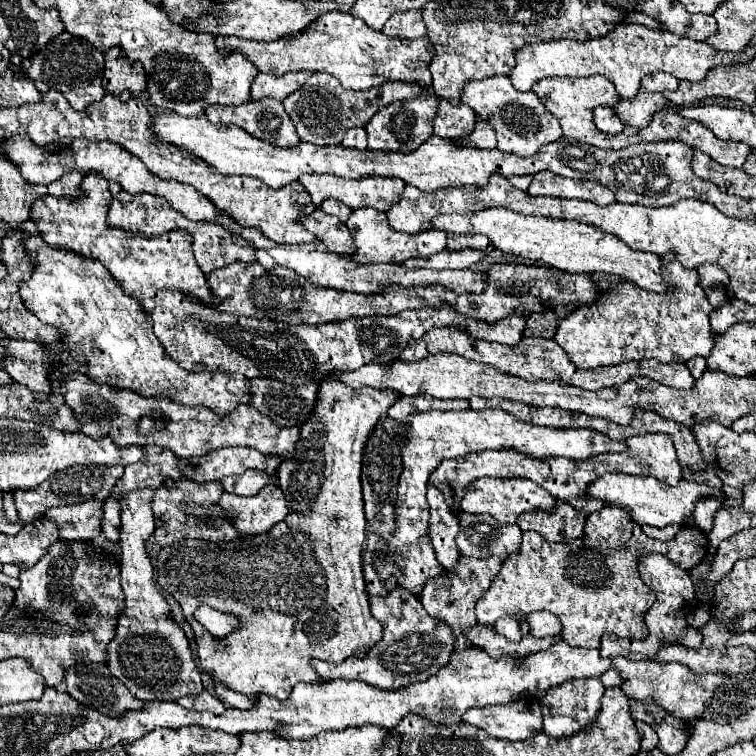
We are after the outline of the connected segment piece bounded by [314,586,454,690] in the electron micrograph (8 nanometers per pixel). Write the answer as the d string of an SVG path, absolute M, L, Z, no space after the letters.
M396 586L394 590L388 590L386 596L370 596L368 600L372 616L384 626L382 640L372 648L368 648L364 656L352 656L338 666L314 660L314 670L318 672L318 676L322 676L324 680L336 680L336 678L362 680L366 684L390 690L422 682L448 664L454 642L452 632L438 618L432 618L412 592Z

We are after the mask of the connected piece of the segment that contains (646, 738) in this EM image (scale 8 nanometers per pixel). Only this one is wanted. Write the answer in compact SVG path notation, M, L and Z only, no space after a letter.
M636 720L636 728L640 732L640 738L642 738L642 750L654 750L656 744L658 744L658 736L656 732L642 720Z

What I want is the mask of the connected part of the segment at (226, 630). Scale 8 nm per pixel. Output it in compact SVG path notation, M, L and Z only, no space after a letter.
M206 604L198 606L196 610L196 620L216 638L224 638L226 634L230 634L234 628L238 628L238 618L230 616L230 614L222 614Z

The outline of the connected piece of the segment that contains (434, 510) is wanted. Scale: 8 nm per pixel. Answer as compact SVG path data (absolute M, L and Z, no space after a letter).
M428 484L428 504L430 504L430 538L434 552L438 556L438 562L444 568L454 568L456 560L460 556L456 548L456 534L458 534L458 520L450 512L450 506L446 504L442 492Z

